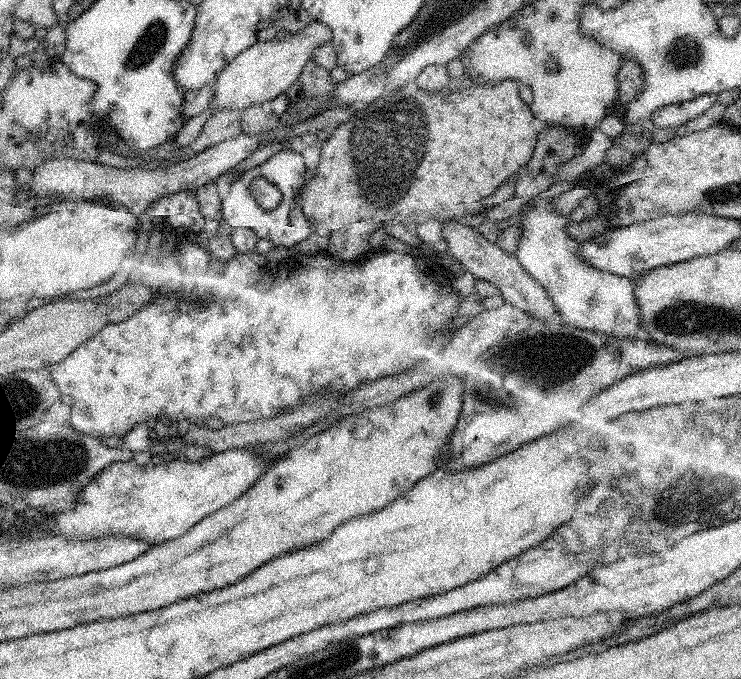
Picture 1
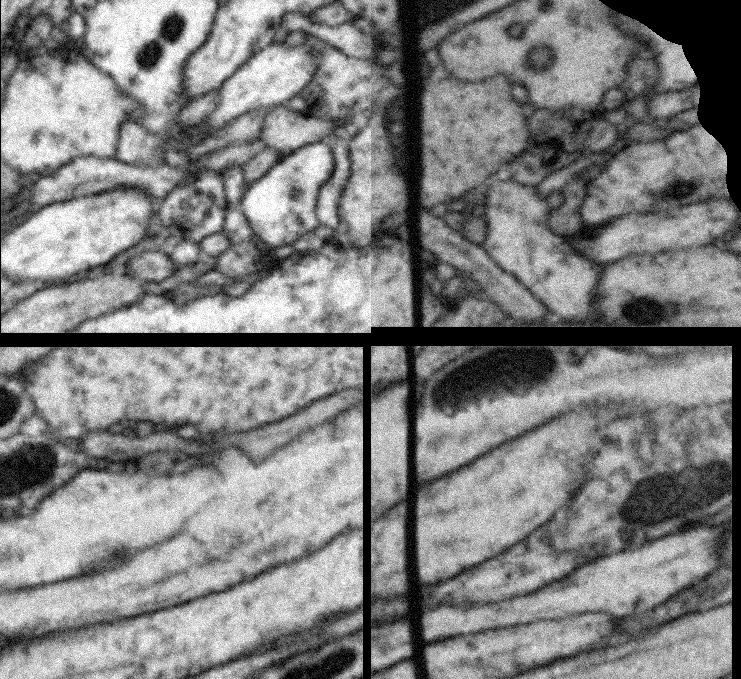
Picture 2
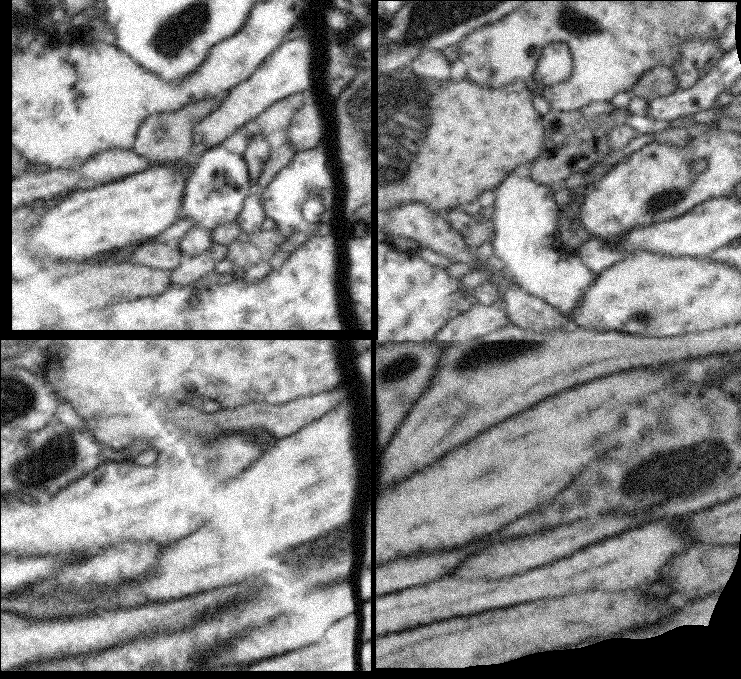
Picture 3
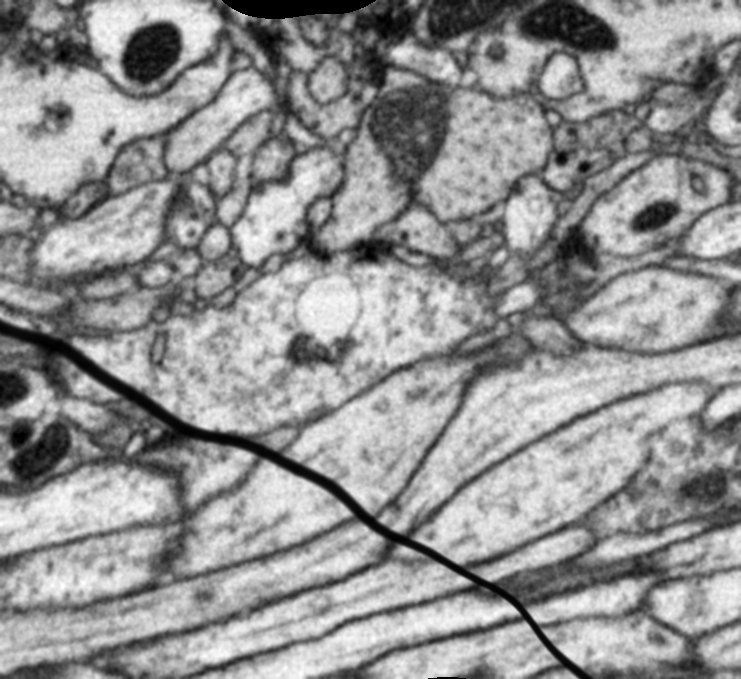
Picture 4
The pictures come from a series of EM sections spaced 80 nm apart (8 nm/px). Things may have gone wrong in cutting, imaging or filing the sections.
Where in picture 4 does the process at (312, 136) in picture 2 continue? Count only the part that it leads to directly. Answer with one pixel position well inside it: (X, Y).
(272, 162)

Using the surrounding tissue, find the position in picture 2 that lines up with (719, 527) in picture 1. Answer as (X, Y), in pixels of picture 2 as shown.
(692, 530)

